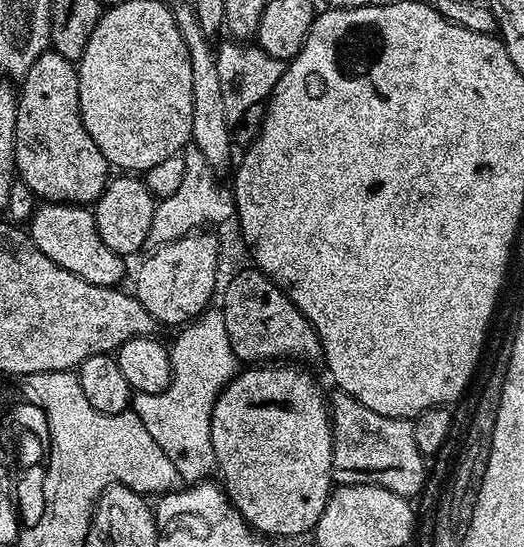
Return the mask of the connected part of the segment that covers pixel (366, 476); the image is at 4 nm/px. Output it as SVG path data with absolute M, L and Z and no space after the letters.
M340 392L328 399L329 420L333 423L333 472L334 483L342 486L355 484L371 484L379 488L387 488L391 492L412 499L425 486L426 455L419 452L419 444L415 444L413 424L407 418L379 416L379 412L371 412L371 408L363 408L359 400Z

